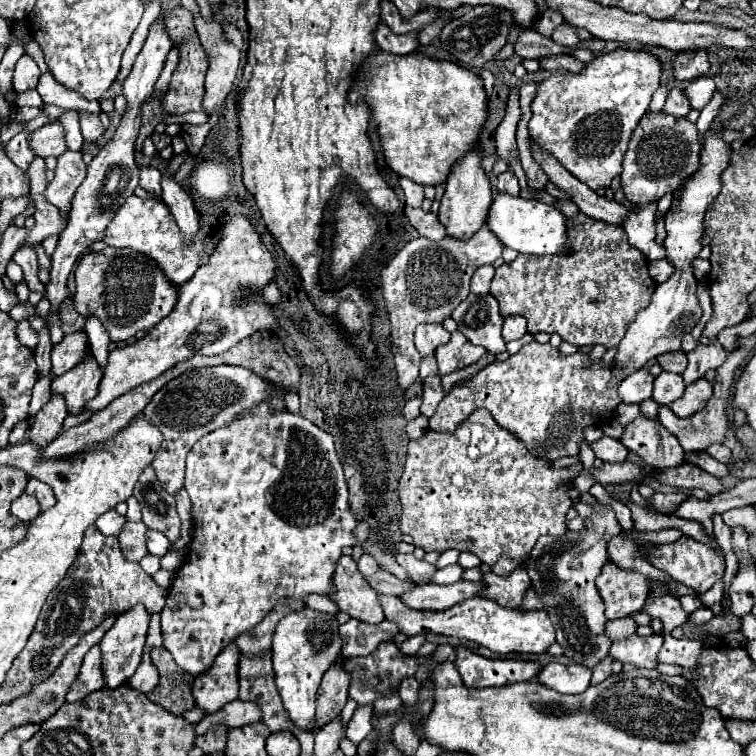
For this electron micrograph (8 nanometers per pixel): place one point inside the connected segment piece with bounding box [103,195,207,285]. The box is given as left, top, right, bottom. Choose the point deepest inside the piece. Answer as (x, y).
(145, 225)

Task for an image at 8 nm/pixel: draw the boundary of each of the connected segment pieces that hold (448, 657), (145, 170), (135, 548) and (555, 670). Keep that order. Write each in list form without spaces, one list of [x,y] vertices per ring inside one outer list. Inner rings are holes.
[[[439,645],[437,647],[437,651],[433,653],[433,657],[435,657],[435,661],[455,661],[457,659],[457,651],[455,651],[455,647],[449,647],[449,645]]]
[[[143,165],[141,167],[141,175],[139,175],[139,185],[145,191],[151,191],[155,195],[161,195],[161,171],[157,167]]]
[[[139,521],[139,523],[125,523],[123,531],[119,533],[119,545],[121,545],[121,553],[125,553],[125,559],[129,561],[141,561],[147,555],[147,547],[145,547],[145,531],[147,527]]]
[[[549,663],[539,671],[537,679],[559,693],[577,695],[591,685],[591,669],[577,663]]]

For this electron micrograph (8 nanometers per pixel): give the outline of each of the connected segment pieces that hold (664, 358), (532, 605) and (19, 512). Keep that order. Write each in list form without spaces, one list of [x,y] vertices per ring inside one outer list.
[[[669,351],[661,353],[657,357],[657,363],[661,365],[663,371],[673,371],[673,373],[683,373],[687,367],[687,355],[683,351]]]
[[[527,589],[527,595],[525,595],[525,601],[523,601],[521,609],[525,609],[525,611],[531,611],[531,609],[543,609],[543,603],[537,599],[537,593],[535,593],[533,589]]]
[[[23,493],[19,499],[13,501],[11,505],[11,513],[15,517],[19,517],[23,523],[29,523],[31,519],[35,519],[39,515],[39,501],[27,493]]]

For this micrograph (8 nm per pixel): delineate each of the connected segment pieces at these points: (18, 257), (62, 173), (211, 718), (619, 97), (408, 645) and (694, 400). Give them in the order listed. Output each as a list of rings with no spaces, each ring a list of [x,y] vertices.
[[[21,247],[21,249],[15,251],[13,261],[21,265],[29,289],[41,291],[41,293],[45,295],[45,285],[39,281],[39,263],[37,263],[37,255],[35,255],[35,251],[33,251],[31,247]]]
[[[65,151],[61,157],[57,157],[57,169],[55,169],[55,179],[47,185],[45,189],[45,199],[59,207],[59,211],[69,213],[71,197],[85,179],[85,169],[87,165],[83,163],[83,153],[77,151]]]
[[[235,699],[233,703],[225,705],[221,711],[211,713],[203,721],[199,721],[195,725],[195,733],[201,735],[201,733],[205,733],[205,729],[213,729],[213,725],[227,725],[227,729],[231,729],[231,727],[243,727],[243,725],[255,723],[255,721],[261,721],[259,707],[249,701]]]
[[[615,49],[611,53],[605,53],[605,55],[599,55],[597,59],[593,59],[591,63],[585,65],[585,69],[581,73],[553,73],[551,77],[547,77],[545,81],[541,81],[537,85],[537,95],[531,103],[531,121],[529,121],[529,135],[533,141],[537,141],[541,147],[545,147],[573,177],[577,177],[581,183],[585,183],[589,189],[597,191],[597,189],[607,189],[613,181],[613,177],[621,175],[621,161],[623,161],[623,155],[627,151],[627,145],[629,145],[629,139],[631,139],[631,133],[633,129],[637,127],[637,123],[641,121],[641,117],[647,113],[647,107],[649,107],[649,101],[651,101],[651,95],[659,89],[659,77],[661,77],[661,71],[663,71],[663,65],[661,61],[649,53],[649,51],[643,51],[643,49]]]
[[[417,635],[417,637],[405,639],[399,649],[401,649],[405,655],[415,655],[423,643],[425,643],[425,635]]]
[[[697,379],[695,383],[691,383],[683,397],[679,397],[677,401],[673,401],[669,405],[669,409],[677,415],[677,417],[691,417],[695,413],[699,413],[701,409],[705,409],[707,401],[711,399],[713,391],[711,391],[711,383],[707,379]]]

